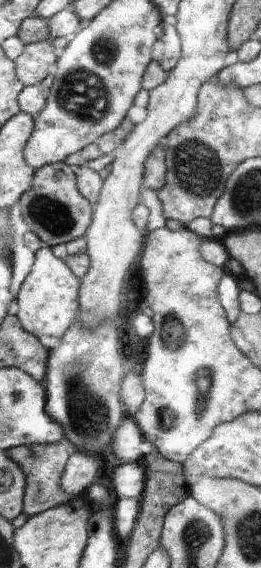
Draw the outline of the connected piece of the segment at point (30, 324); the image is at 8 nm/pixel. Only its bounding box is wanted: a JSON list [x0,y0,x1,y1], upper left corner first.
[18,246,80,337]

